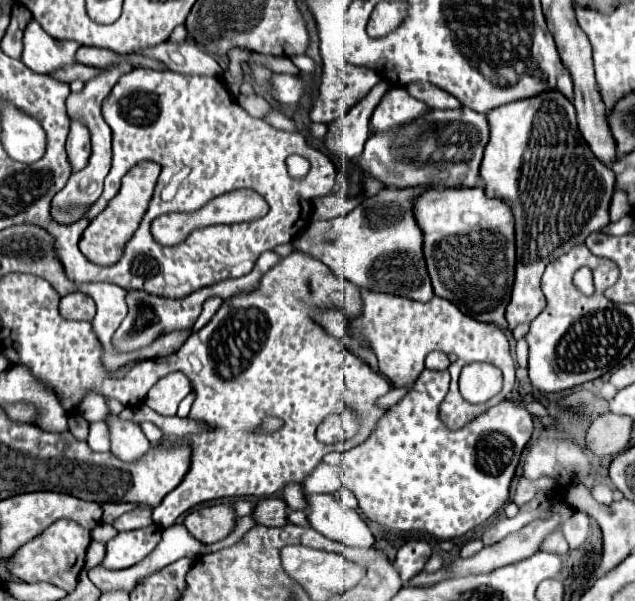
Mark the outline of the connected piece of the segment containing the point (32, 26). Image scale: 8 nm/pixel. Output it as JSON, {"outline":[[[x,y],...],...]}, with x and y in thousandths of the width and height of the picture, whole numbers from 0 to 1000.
{"outline":[[[47,35],[38,55],[38,88],[35,105],[57,121],[82,121],[101,108],[117,105],[117,88],[126,72],[91,68],[79,62],[60,35]]]}

